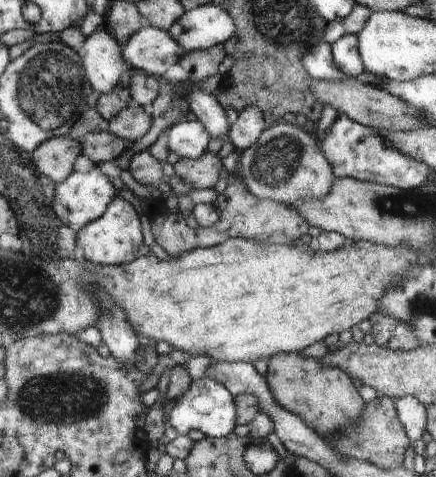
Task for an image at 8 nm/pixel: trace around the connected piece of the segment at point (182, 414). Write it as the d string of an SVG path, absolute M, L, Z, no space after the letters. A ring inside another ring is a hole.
M205 377L193 380L191 387L178 397L178 407L170 416L168 425L177 429L179 436L187 435L191 429L197 429L204 436L213 438L229 436L237 426L236 397L217 380L209 380Z

